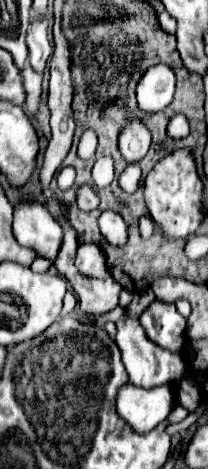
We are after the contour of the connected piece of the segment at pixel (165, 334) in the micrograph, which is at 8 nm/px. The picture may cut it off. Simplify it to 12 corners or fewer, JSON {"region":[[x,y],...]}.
{"region":[[154,300],[140,322],[152,342],[184,352],[186,318]]}

